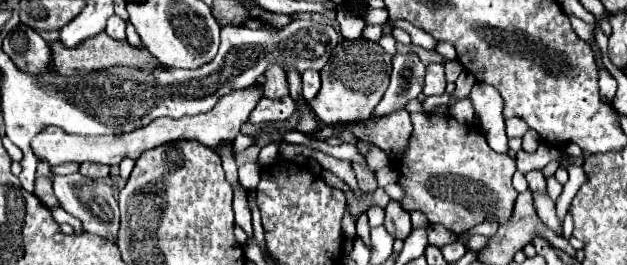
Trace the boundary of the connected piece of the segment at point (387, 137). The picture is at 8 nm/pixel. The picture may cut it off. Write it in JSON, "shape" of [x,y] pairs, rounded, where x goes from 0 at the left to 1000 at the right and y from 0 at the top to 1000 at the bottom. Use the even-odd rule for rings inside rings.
{"shape":[[[638,415],[584,483],[555,468],[555,491],[574,528],[587,528],[606,551],[622,596],[622,611],[632,611],[632,596],[641,596],[644,543],[651,543],[651,521],[657,506],[657,453],[648,415]]]}

